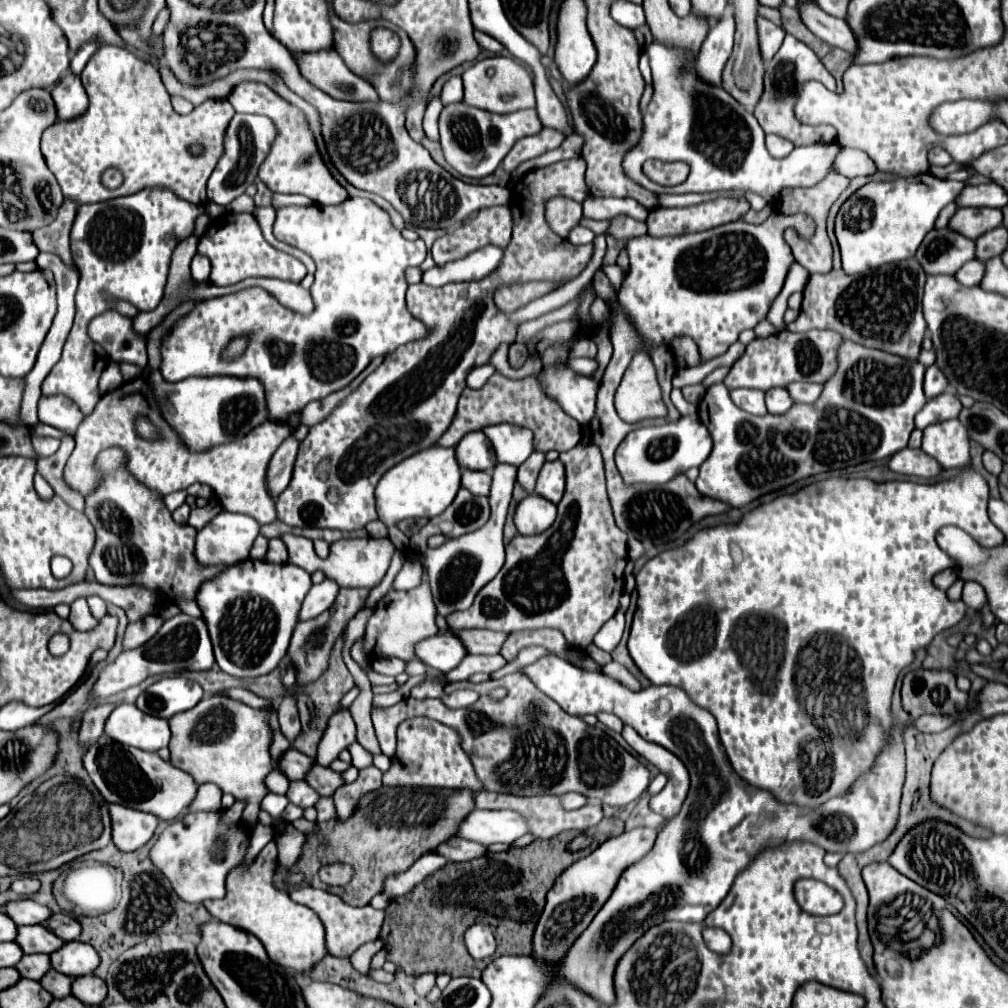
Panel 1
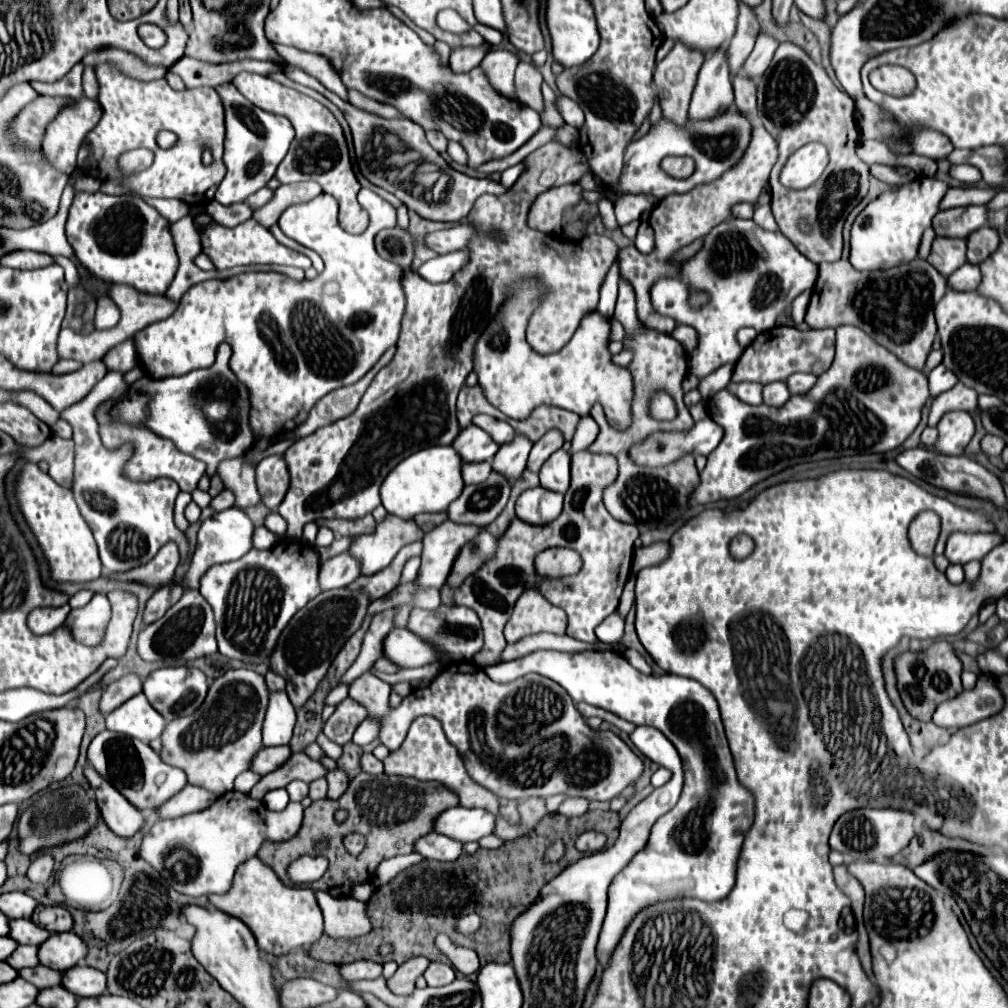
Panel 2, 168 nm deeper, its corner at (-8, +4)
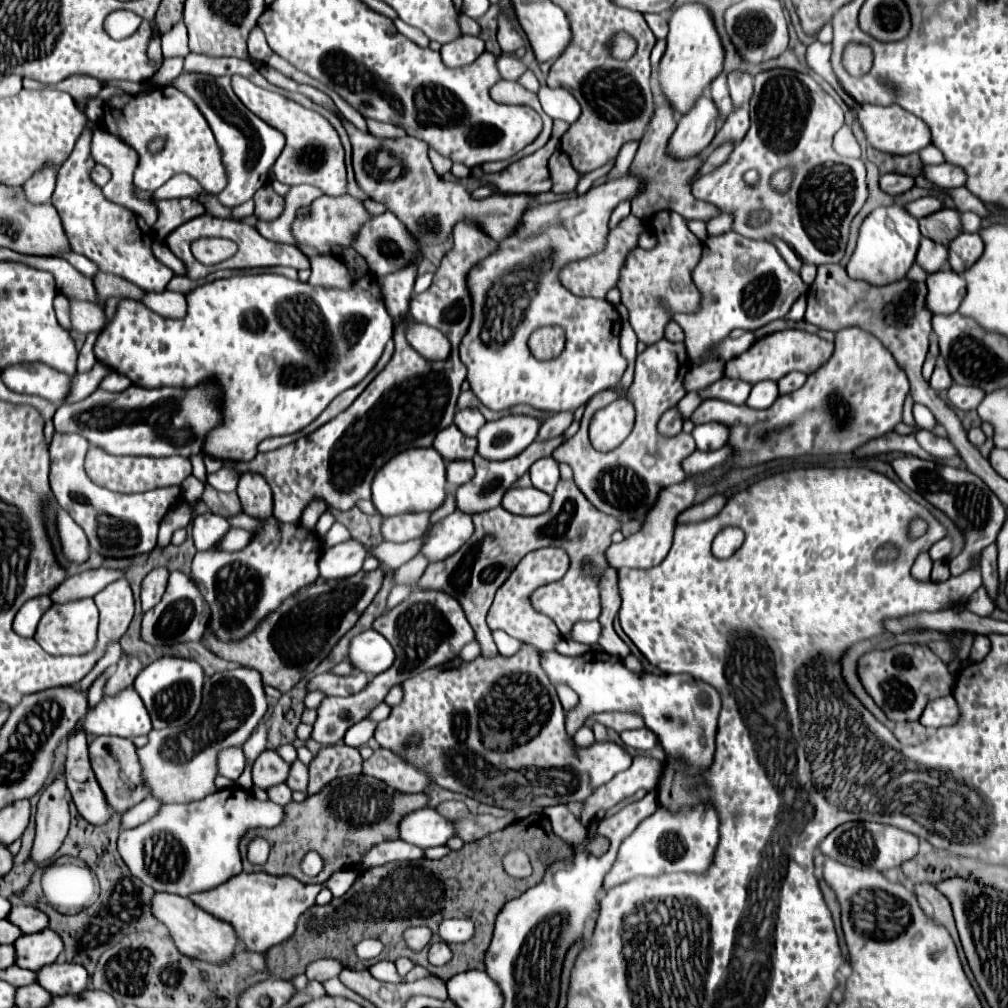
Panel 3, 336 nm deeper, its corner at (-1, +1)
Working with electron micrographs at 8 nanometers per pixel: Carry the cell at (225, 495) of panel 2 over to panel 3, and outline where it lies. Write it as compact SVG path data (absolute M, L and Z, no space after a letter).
M223 462L221 470L215 474L207 474L207 484L211 484L219 492L235 492L239 484L239 472L237 472L237 462Z

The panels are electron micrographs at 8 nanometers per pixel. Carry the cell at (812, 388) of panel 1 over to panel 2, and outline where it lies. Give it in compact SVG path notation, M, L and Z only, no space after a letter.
M794 373L786 381L792 395L800 395L800 393L810 391L814 387L814 383L816 383L816 375L812 375L812 373Z

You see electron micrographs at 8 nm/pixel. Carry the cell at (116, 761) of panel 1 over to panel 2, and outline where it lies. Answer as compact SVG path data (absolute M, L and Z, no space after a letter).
M108 729L92 739L88 747L88 763L136 809L156 809L168 801L168 797L186 787L186 775L180 769L166 765L150 745Z

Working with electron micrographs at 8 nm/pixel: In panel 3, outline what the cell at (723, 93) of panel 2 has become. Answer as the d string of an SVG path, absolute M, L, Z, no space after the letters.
M711 96L697 98L695 106L679 118L677 130L669 140L669 154L673 154L675 158L693 158L693 156L697 156L697 152L705 152L705 148L711 144L711 140L715 138L715 134L719 130L717 122L719 122L719 110L717 110L713 98Z

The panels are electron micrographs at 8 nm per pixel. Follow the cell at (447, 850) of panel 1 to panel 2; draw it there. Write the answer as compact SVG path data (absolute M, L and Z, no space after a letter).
M428 833L420 841L416 841L414 853L422 853L424 859L456 861L456 857L462 855L462 843L438 833Z

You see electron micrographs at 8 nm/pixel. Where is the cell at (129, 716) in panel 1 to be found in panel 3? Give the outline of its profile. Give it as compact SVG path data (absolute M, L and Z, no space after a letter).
M127 688L113 698L103 698L93 710L87 712L87 716L77 724L77 728L79 726L93 736L107 734L129 740L145 736L153 730L145 704L133 688Z

